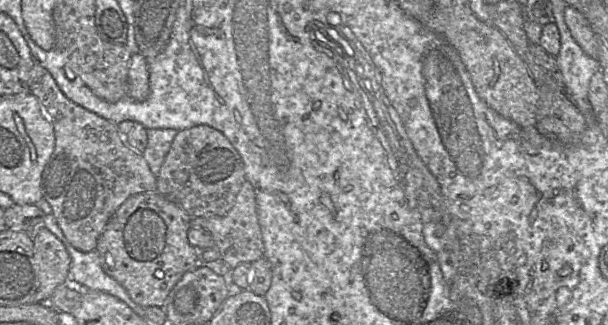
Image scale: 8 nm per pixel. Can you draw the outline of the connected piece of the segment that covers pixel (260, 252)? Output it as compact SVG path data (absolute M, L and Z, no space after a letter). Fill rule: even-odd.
M244 181L233 207L223 216L204 216L190 219L190 227L203 228L213 237L220 252L220 261L225 267L235 268L243 262L253 263L264 257L264 243L258 222L256 194L252 184Z

